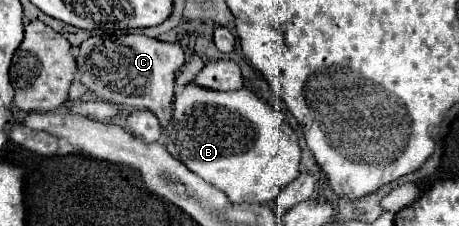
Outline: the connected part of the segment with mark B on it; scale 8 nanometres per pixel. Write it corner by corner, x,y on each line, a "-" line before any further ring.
188,82
174,98
170,126
166,126
166,150
178,158
190,172
198,174
218,190
226,192
232,202
248,202
248,204
268,204
272,202
280,190
298,178
300,170
300,146
298,136
292,126
285,120
285,115
264,100
260,100
252,90
240,88
234,92
220,90
202,90
202,86
194,86

